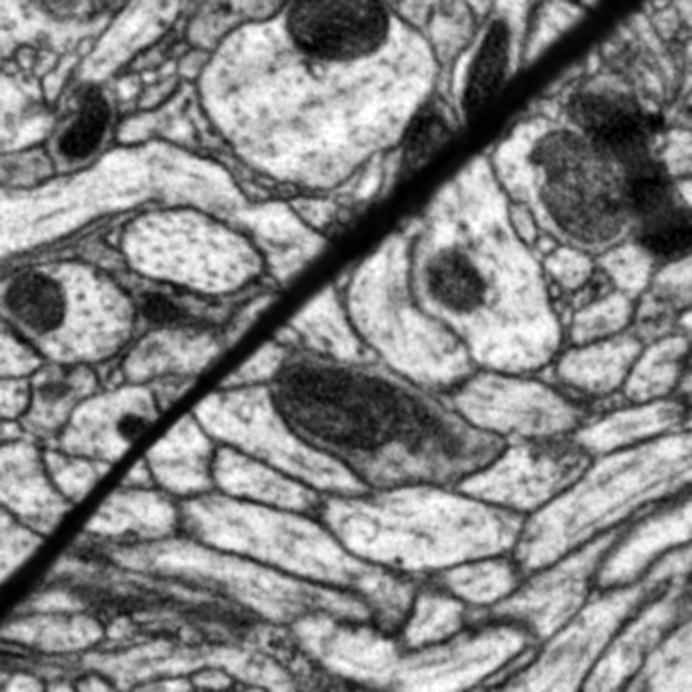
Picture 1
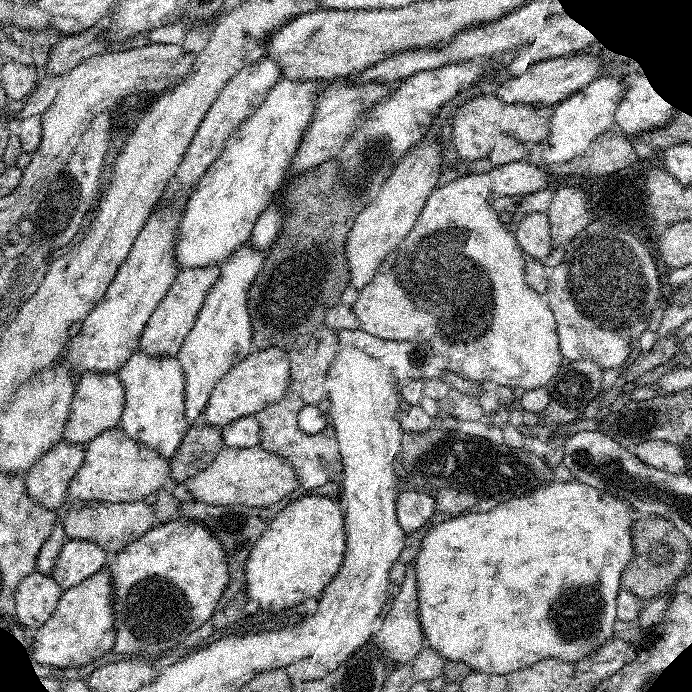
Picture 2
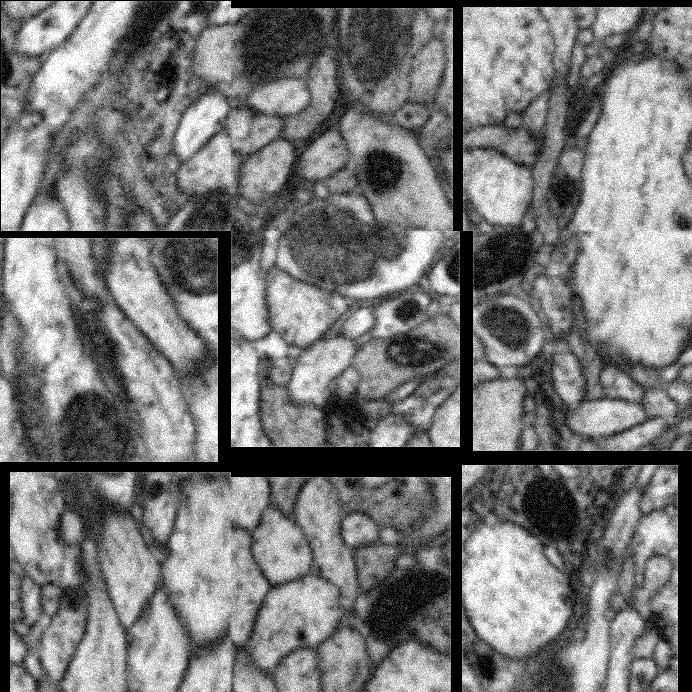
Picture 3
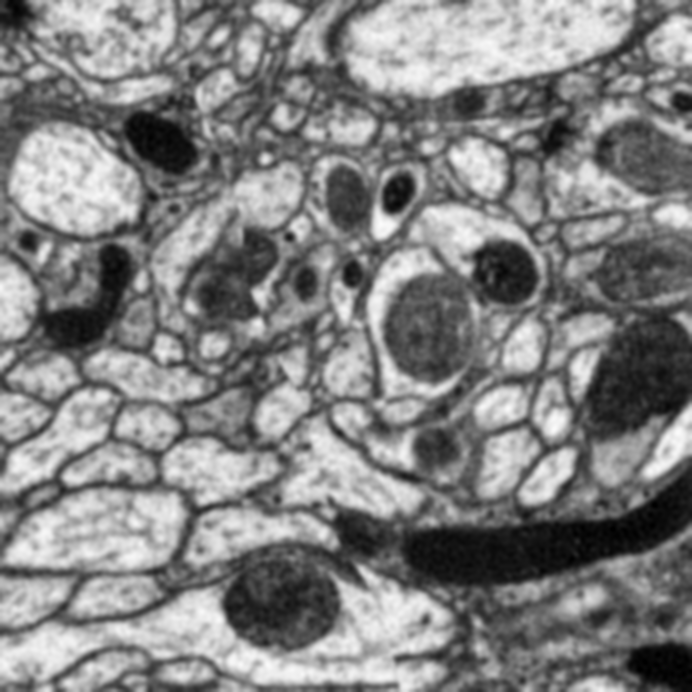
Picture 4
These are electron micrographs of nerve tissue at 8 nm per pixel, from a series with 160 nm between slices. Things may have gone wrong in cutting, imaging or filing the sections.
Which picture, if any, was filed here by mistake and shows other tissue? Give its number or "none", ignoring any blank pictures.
none

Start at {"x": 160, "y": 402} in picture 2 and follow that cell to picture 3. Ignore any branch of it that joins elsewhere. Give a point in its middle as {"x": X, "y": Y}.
{"x": 302, "y": 610}

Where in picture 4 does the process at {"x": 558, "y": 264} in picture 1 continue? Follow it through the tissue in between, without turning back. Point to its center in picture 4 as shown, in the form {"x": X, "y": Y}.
{"x": 522, "y": 353}

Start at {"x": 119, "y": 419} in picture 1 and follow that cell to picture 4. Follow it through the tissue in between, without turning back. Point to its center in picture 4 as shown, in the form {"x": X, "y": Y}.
{"x": 13, "y": 416}

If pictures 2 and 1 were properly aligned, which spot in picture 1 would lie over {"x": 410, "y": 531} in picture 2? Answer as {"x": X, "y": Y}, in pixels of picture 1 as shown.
{"x": 297, "y": 203}

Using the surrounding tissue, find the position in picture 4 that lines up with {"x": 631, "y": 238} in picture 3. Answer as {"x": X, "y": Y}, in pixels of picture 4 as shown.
{"x": 420, "y": 53}

